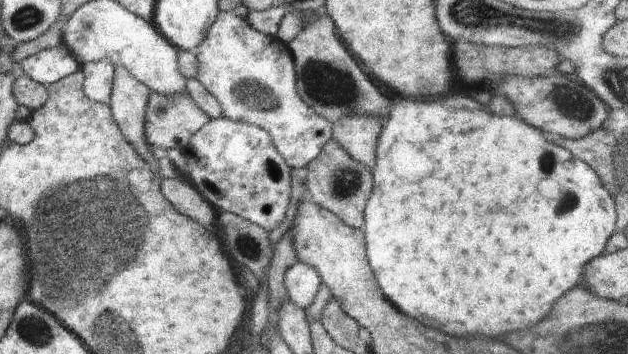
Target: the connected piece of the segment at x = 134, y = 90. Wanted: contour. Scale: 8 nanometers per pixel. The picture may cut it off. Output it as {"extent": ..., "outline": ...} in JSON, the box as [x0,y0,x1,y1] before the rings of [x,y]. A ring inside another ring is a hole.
{"extent":[108,66,154,157],"outline":[[[115,66],[113,88],[108,103],[122,135],[144,157],[146,148],[154,150],[145,139],[145,113],[152,91],[138,81],[124,66]]]}

